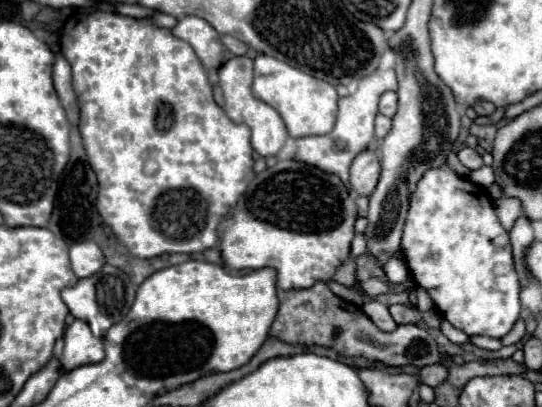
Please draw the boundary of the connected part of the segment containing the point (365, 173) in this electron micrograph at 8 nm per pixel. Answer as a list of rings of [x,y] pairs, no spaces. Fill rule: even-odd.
[[[363,150],[351,164],[351,188],[359,196],[371,196],[379,182],[379,158],[373,150]]]

